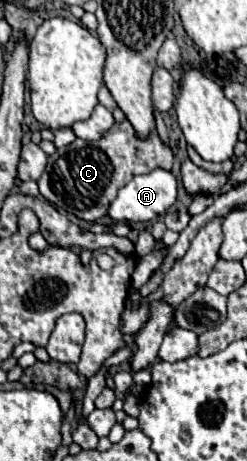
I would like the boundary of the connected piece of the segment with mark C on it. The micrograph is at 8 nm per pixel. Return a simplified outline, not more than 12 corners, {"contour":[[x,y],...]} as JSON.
{"contour":[[130,121],[56,149],[38,179],[52,205],[94,223],[134,175],[170,171],[156,131]]}

